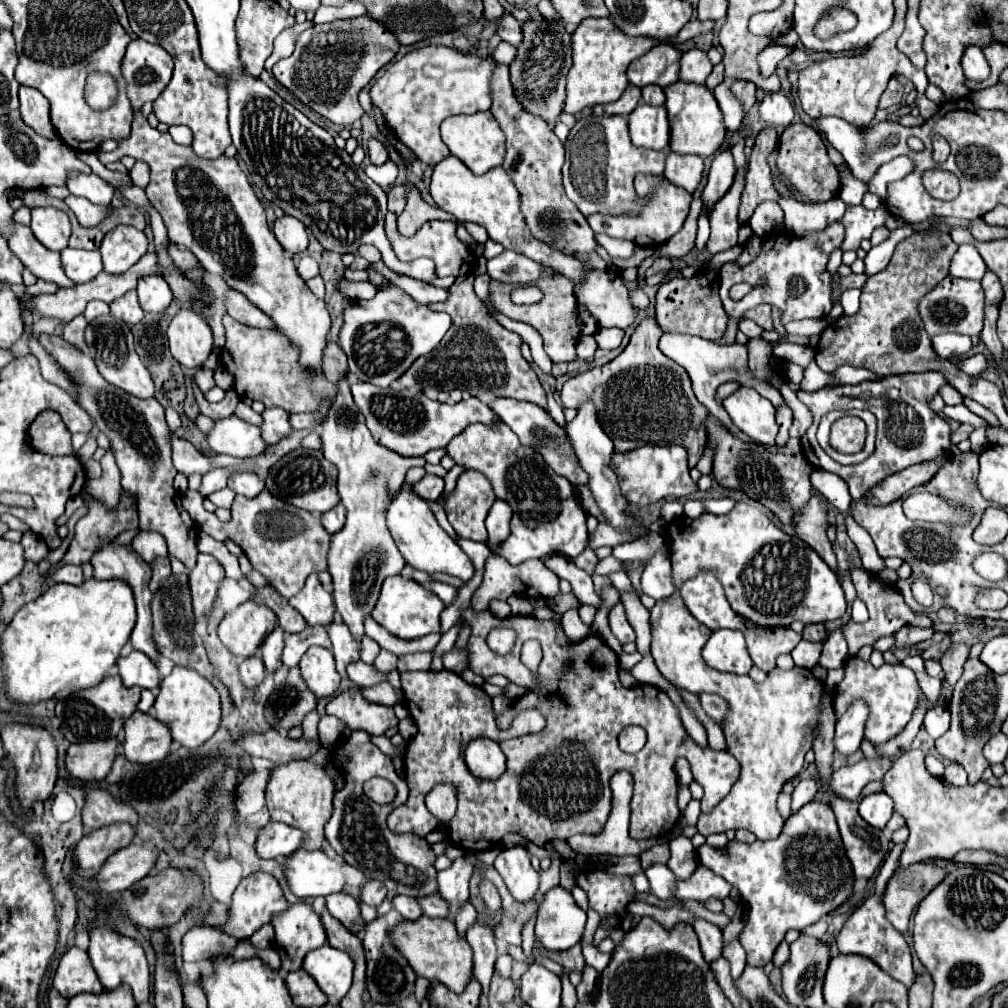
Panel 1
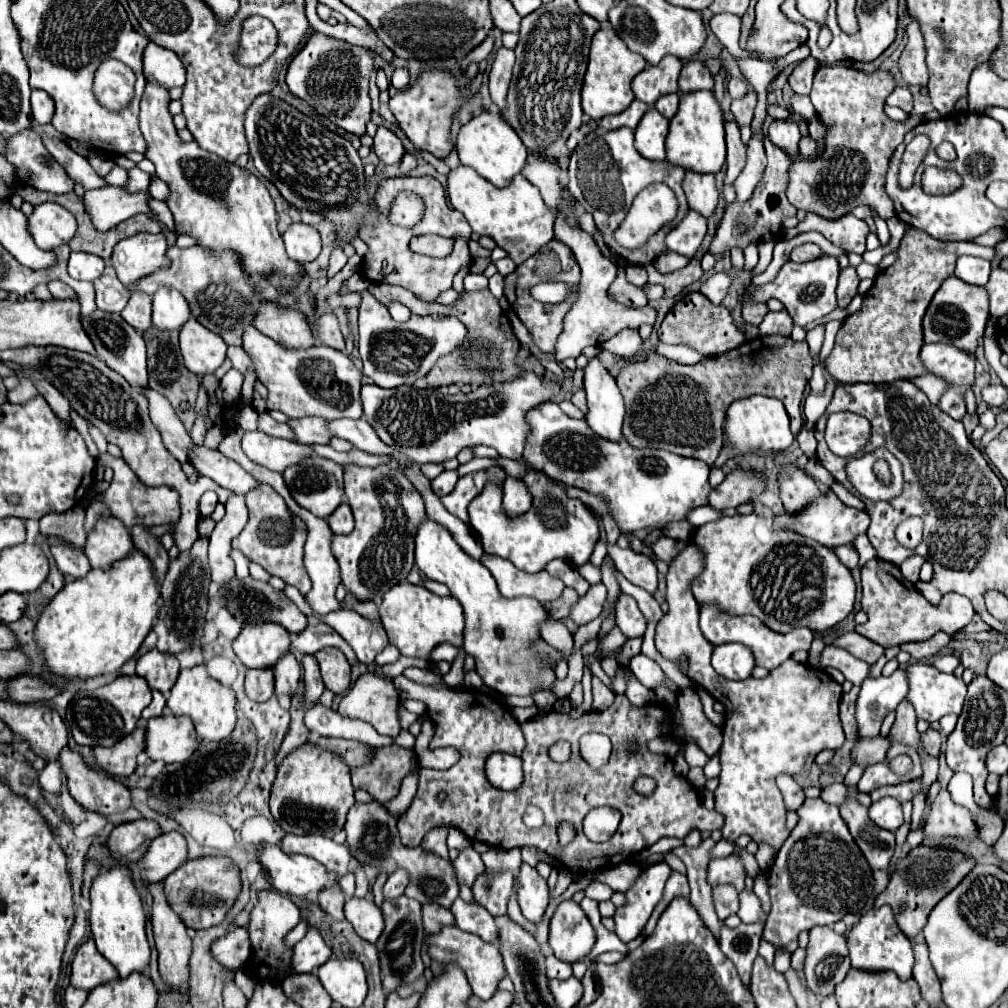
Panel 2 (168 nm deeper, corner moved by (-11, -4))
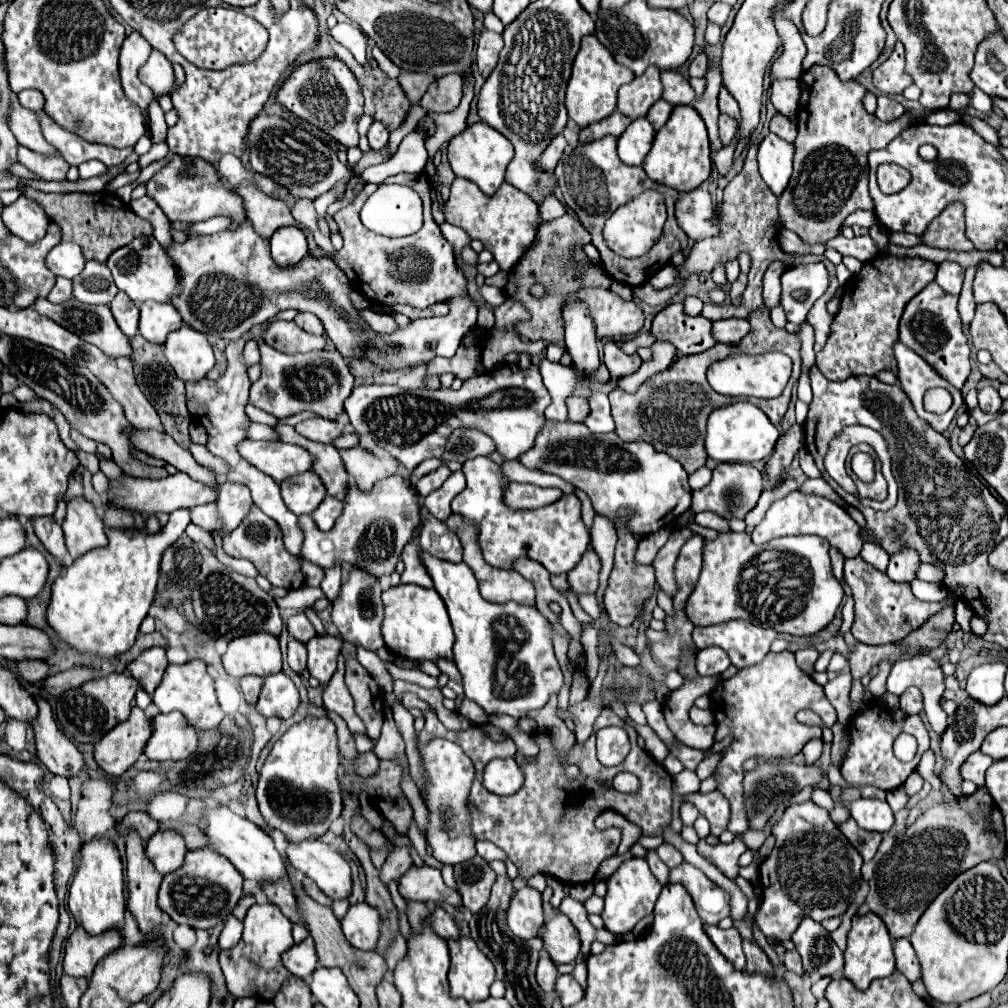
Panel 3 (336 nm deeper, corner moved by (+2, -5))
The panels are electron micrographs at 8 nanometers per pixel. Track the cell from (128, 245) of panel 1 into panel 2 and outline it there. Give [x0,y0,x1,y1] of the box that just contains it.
[111,233,169,285]

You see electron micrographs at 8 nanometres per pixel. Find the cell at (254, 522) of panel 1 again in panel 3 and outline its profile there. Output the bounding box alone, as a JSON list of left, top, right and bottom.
[222,506,304,590]

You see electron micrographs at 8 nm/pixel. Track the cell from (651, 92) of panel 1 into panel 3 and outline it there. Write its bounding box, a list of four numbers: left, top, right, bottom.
[646,100,672,130]

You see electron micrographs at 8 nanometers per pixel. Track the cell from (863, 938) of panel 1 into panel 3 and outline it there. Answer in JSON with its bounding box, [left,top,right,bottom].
[844,914,894,990]

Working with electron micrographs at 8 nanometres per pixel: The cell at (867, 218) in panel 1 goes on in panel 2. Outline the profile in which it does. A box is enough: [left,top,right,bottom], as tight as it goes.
[783,213,871,253]

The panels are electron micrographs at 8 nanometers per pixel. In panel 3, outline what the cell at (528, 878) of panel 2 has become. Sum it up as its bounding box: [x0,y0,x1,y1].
[508,886,544,940]

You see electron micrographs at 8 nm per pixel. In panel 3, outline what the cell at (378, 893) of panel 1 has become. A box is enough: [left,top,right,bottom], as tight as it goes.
[380,846,412,882]

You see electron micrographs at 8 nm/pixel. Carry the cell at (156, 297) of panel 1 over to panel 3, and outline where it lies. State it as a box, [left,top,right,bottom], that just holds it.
[140,302,182,344]

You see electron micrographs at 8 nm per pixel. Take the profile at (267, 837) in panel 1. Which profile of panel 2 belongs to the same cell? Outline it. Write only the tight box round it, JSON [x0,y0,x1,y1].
[279,833,351,877]

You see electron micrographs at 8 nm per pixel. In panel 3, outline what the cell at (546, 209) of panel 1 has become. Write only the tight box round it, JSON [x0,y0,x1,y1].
[476,28,502,78]

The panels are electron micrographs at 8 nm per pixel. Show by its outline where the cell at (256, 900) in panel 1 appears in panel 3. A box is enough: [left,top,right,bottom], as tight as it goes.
[220,902,292,1002]

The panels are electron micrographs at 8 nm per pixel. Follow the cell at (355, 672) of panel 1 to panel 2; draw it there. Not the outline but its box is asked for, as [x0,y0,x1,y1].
[291,623,357,666]

